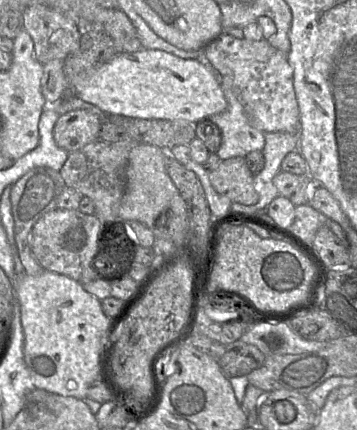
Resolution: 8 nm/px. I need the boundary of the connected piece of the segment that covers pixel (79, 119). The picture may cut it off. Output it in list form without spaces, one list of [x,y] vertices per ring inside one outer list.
[[[85,109],[69,111],[58,118],[53,137],[58,147],[73,152],[99,138],[103,119]]]

